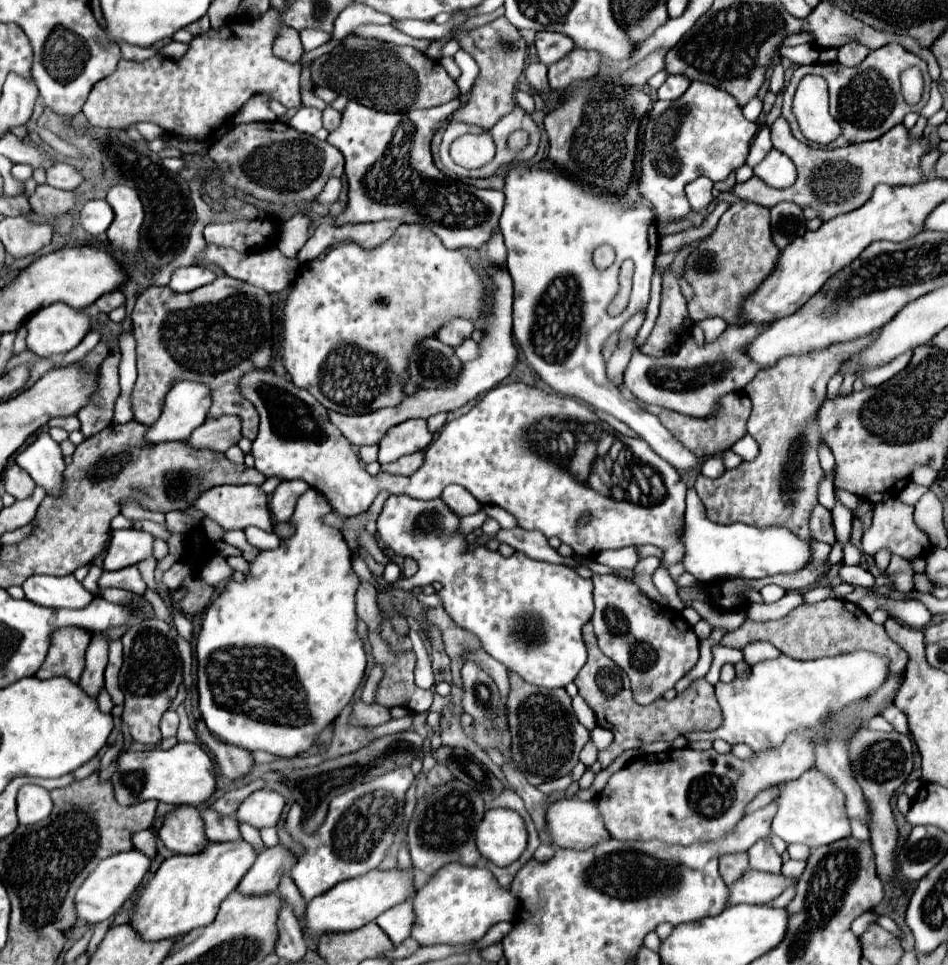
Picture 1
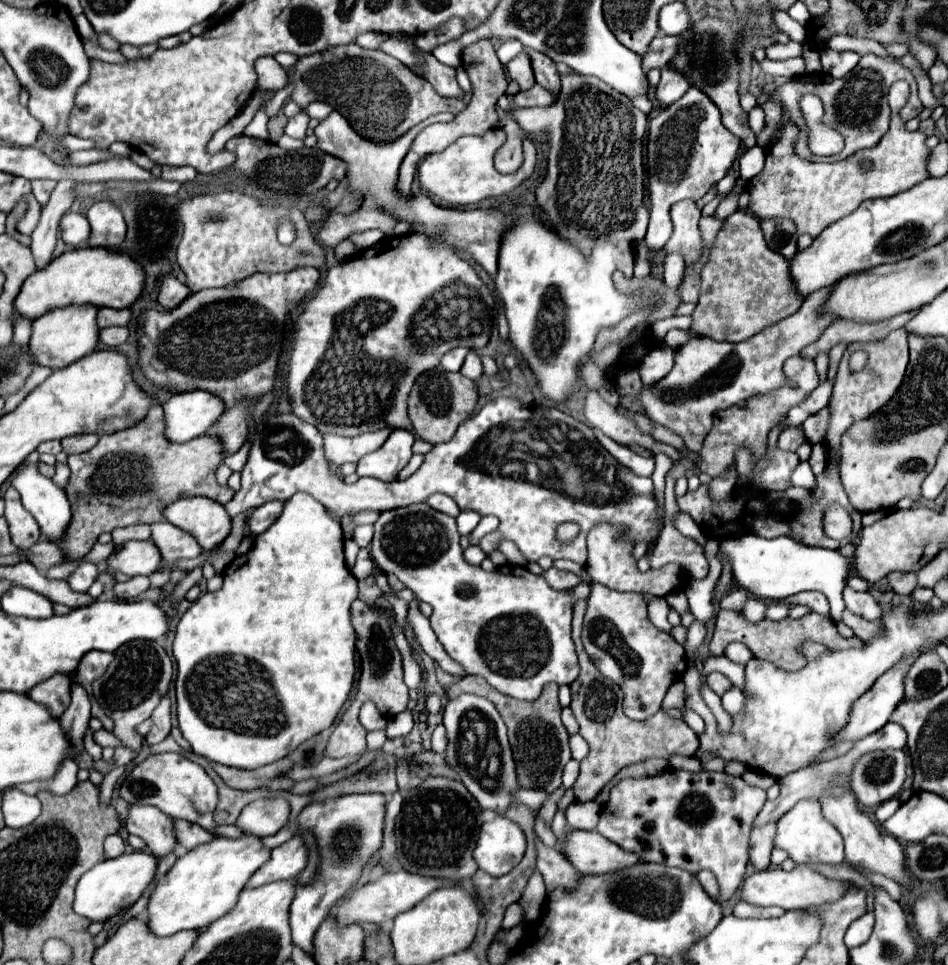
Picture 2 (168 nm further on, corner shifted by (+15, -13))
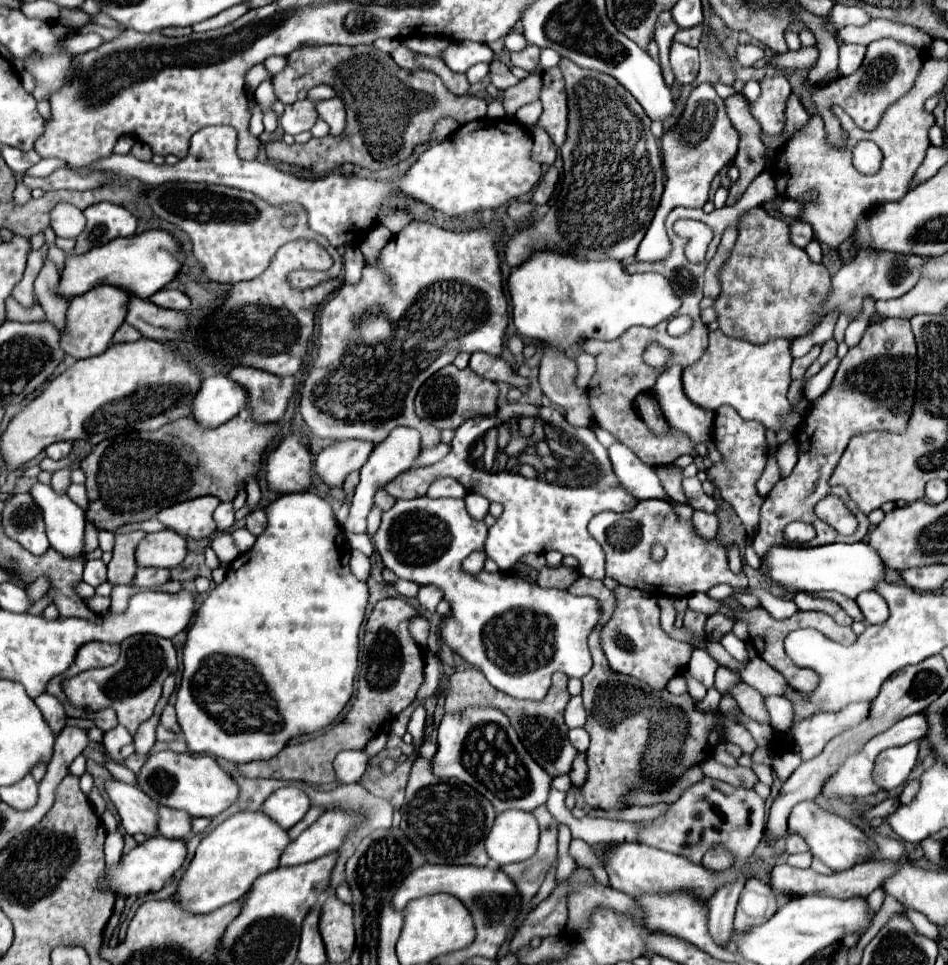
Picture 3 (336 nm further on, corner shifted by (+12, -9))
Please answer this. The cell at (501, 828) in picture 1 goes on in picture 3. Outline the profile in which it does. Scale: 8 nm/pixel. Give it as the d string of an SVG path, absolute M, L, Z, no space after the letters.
M501 812L487 836L487 854L497 866L523 862L535 854L539 824L531 812Z

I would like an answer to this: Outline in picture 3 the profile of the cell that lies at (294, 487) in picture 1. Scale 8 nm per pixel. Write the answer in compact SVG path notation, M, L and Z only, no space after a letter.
M263 508L253 510L253 512L245 518L245 528L247 528L251 534L259 536L259 534L267 528L267 516L265 516L265 510L263 510Z

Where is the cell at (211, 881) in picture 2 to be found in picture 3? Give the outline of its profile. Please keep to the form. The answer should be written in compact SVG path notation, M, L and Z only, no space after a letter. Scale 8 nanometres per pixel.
M237 812L235 816L229 816L197 846L189 868L181 878L175 900L189 912L207 914L243 898L261 874L279 866L279 858L289 842L287 830L263 812Z

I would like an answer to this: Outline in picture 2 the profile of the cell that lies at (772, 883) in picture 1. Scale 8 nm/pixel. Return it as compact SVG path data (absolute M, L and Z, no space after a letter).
M796 866L790 872L776 868L776 870L754 872L752 876L748 876L744 880L744 884L740 884L740 888L738 888L738 898L742 902L754 904L754 906L780 906L784 910L800 910L800 908L822 904L822 902L838 900L844 894L846 886L848 886L848 882L828 880L822 874L818 874L806 866Z

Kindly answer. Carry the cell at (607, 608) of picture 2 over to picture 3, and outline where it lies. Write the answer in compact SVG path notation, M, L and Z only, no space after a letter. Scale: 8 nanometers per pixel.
M619 586L613 592L617 596L617 610L609 624L601 630L601 644L609 666L619 674L633 676L647 682L655 690L663 690L673 676L685 672L685 666L691 658L691 646L673 640L667 632L663 632L659 624L659 606L655 596L629 586Z

